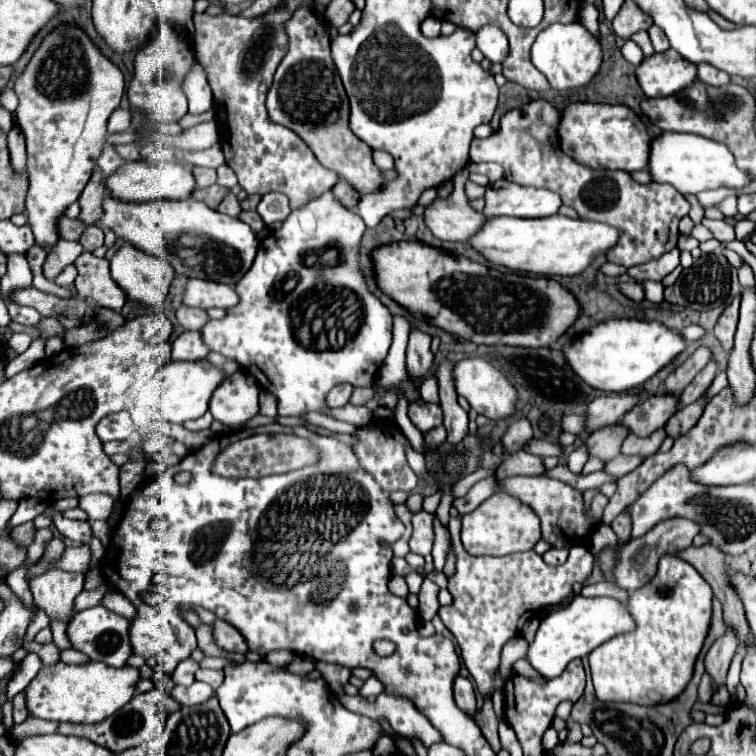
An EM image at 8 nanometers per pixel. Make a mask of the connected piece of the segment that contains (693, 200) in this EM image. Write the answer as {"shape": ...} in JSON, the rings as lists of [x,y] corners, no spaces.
{"shape":[[[687,194],[685,195],[685,198],[691,203],[689,217],[693,220],[695,225],[700,224],[704,217],[704,209],[698,202],[698,199],[695,195]]]}

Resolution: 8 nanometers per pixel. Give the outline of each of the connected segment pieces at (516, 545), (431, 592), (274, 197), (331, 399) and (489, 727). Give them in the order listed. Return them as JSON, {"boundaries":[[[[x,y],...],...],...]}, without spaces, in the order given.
{"boundaries":[[[[496,494],[484,500],[474,512],[462,516],[462,544],[472,556],[504,556],[512,552],[532,550],[542,538],[540,518],[532,508],[508,494]]],[[[426,576],[426,578],[424,578],[424,584],[422,584],[422,590],[420,590],[420,594],[418,594],[418,600],[420,600],[418,612],[420,612],[420,618],[422,618],[424,622],[432,620],[432,618],[436,616],[438,608],[440,608],[440,604],[438,604],[438,592],[440,592],[438,584],[434,584],[434,582]]],[[[268,192],[262,196],[260,204],[258,204],[258,214],[262,216],[262,220],[266,224],[272,224],[276,220],[286,220],[290,214],[290,206],[288,206],[288,198],[280,192]]],[[[338,384],[334,386],[328,396],[326,396],[326,404],[330,408],[338,408],[338,406],[344,406],[348,400],[350,400],[350,394],[352,394],[352,386],[350,384]]],[[[486,700],[482,710],[478,710],[478,726],[482,728],[482,732],[486,734],[486,740],[488,742],[494,742],[498,740],[498,720],[496,720],[496,714],[492,710],[492,702]]]]}

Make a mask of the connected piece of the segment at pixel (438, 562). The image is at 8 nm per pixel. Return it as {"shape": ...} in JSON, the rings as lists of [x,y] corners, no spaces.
{"shape":[[[434,514],[434,548],[432,548],[434,572],[442,572],[444,570],[448,552],[450,552],[450,534],[448,534],[448,528]]]}

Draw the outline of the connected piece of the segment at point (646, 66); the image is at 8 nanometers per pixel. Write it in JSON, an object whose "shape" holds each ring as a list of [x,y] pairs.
{"shape":[[[670,48],[662,54],[646,58],[636,68],[636,76],[646,98],[660,98],[690,88],[698,78],[698,70],[694,64],[686,62],[686,58]]]}

